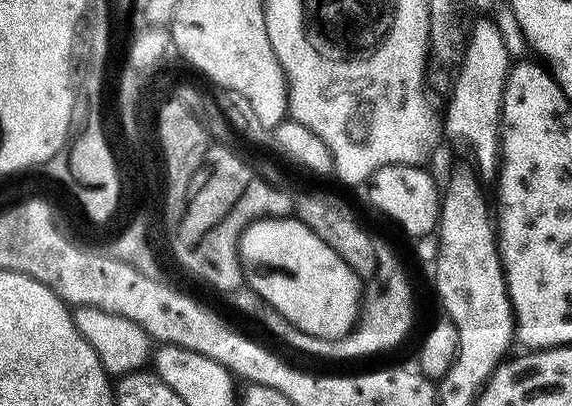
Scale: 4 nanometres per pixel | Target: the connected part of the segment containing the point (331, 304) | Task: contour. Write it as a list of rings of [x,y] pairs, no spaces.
[[[295,216],[263,217],[260,221],[253,221],[252,224],[244,229],[243,233],[240,235],[238,248],[240,251],[240,268],[242,270],[242,277],[246,282],[247,288],[257,293],[259,297],[271,307],[271,309],[275,309],[279,312],[286,320],[289,320],[294,327],[300,328],[302,332],[306,333],[306,335],[330,341],[338,340],[340,337],[345,336],[354,329],[360,309],[362,280],[359,275],[342,260],[340,255],[336,254],[326,243],[322,243],[322,239],[318,239],[318,235],[314,235],[314,231],[310,231],[310,227],[306,227],[306,223],[296,220]]]

